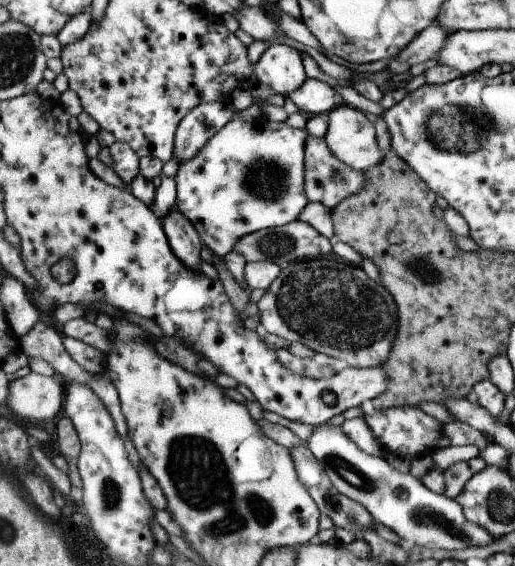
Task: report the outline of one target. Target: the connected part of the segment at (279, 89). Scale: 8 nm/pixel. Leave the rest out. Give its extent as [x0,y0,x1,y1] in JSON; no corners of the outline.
[254,45,308,98]

